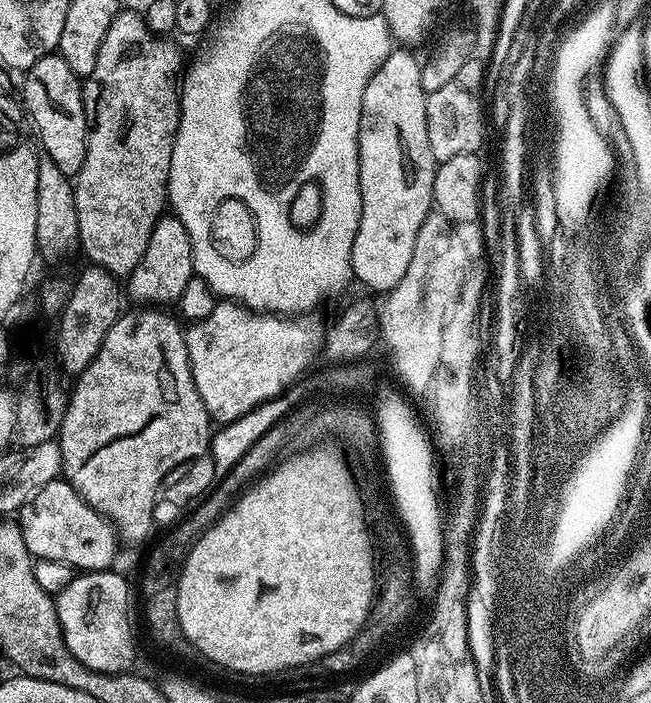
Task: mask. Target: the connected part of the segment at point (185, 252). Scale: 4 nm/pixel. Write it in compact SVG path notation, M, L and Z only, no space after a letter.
M165 214L154 226L150 234L150 242L146 246L146 254L142 254L142 262L126 278L126 296L133 300L136 306L168 306L171 302L179 301L182 290L186 287L186 282L190 282L193 276L192 270L192 247L190 246L190 234L186 234L186 226L175 214Z

